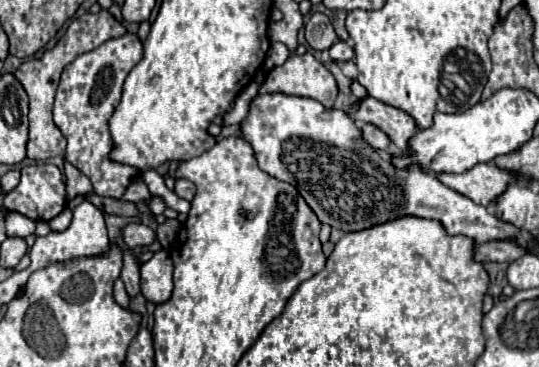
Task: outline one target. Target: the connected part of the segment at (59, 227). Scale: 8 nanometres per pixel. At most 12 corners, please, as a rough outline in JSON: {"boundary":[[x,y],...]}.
{"boundary":[[65,209],[61,215],[49,221],[49,227],[63,231],[71,223],[71,211]]}

